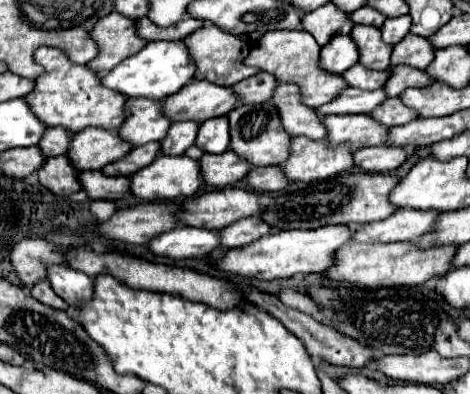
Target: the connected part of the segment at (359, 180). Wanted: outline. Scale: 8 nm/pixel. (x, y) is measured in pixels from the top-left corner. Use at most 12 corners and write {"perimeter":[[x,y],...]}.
{"perimeter":[[347,172],[265,196],[277,230],[391,216],[399,178]]}

